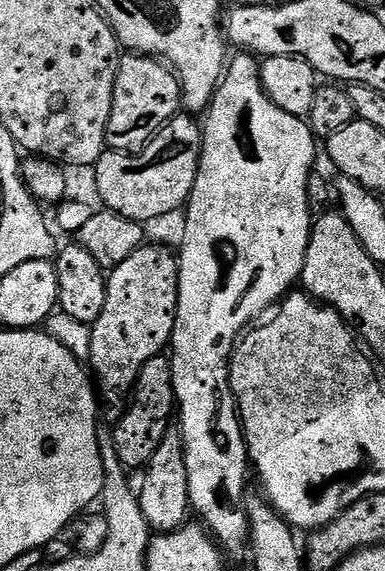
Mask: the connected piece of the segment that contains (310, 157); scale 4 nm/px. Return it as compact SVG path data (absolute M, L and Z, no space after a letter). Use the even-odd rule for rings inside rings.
M235 54L230 57L223 73L222 81L215 89L215 96L205 109L205 117L201 127L203 129L203 149L201 150L201 162L197 170L197 178L193 182L191 196L185 205L187 217L183 220L183 245L177 248L179 262L179 297L177 298L177 314L175 325L169 345L169 359L173 370L173 390L175 391L175 403L177 405L178 431L183 437L183 454L185 456L185 470L189 476L189 498L191 499L191 512L199 515L203 528L210 533L219 548L239 548L248 543L249 521L246 511L242 507L234 508L223 497L223 484L239 484L249 476L249 457L247 455L247 442L243 434L243 425L239 419L239 413L235 407L235 396L231 393L231 367L229 361L234 352L236 341L248 331L249 326L264 315L263 311L274 309L300 283L305 264L305 250L309 248L311 237L311 225L313 213L307 201L307 179L313 175L311 168L315 164L315 144L317 138L311 132L311 126L301 116L294 116L281 106L277 106L265 94L263 83L259 77L260 61L251 54Z

